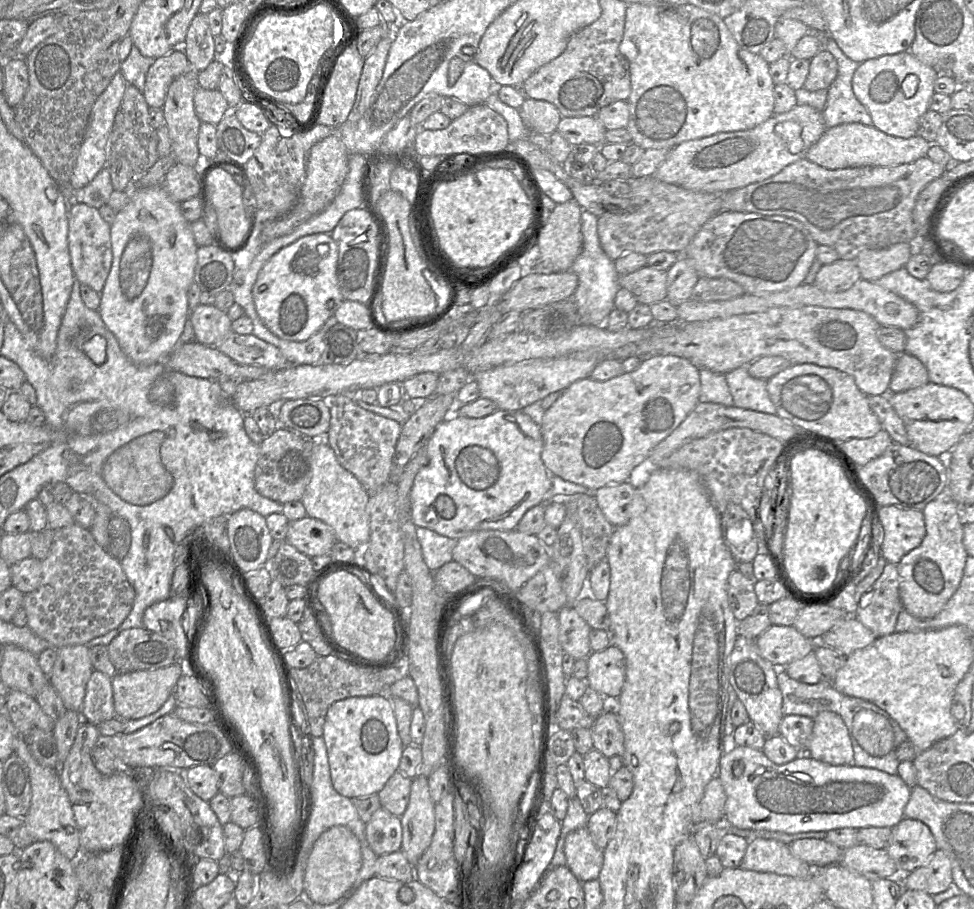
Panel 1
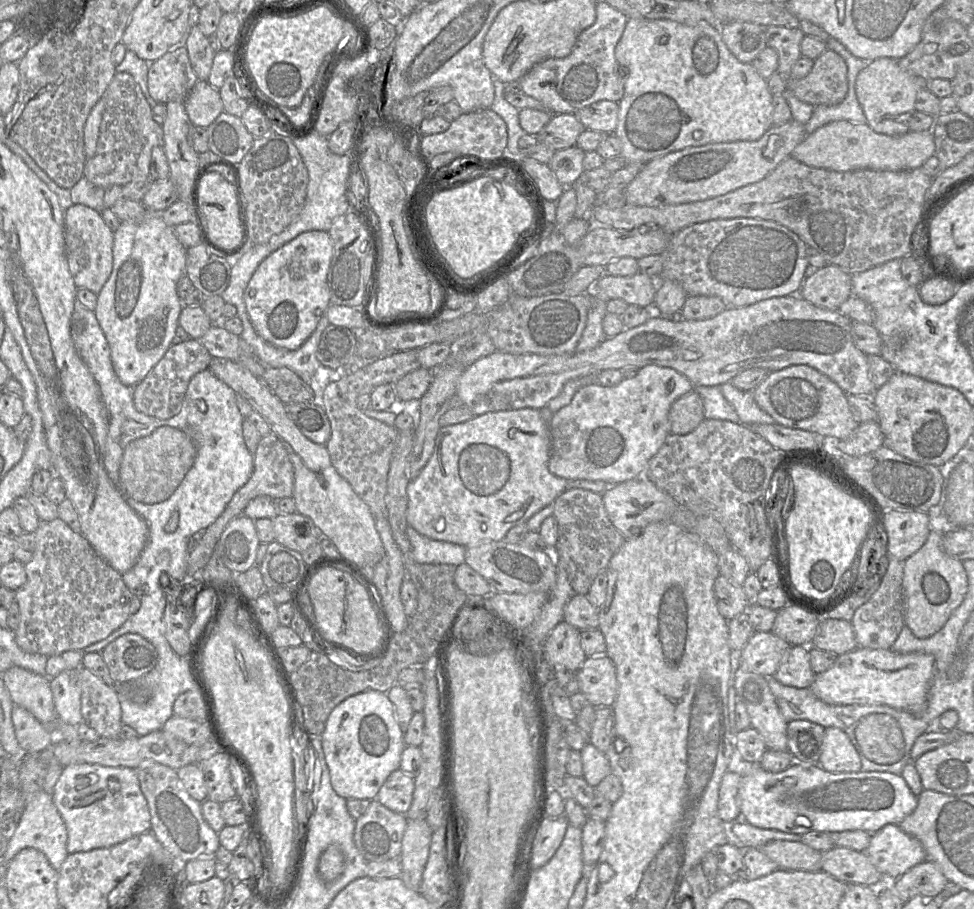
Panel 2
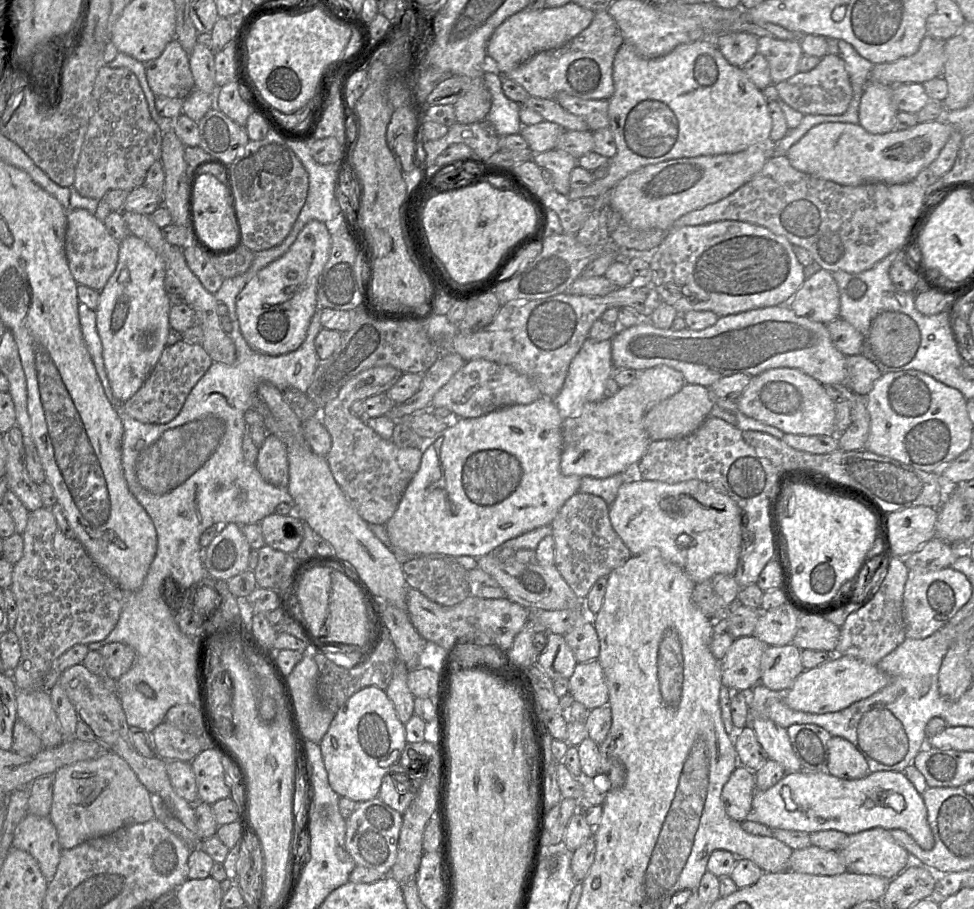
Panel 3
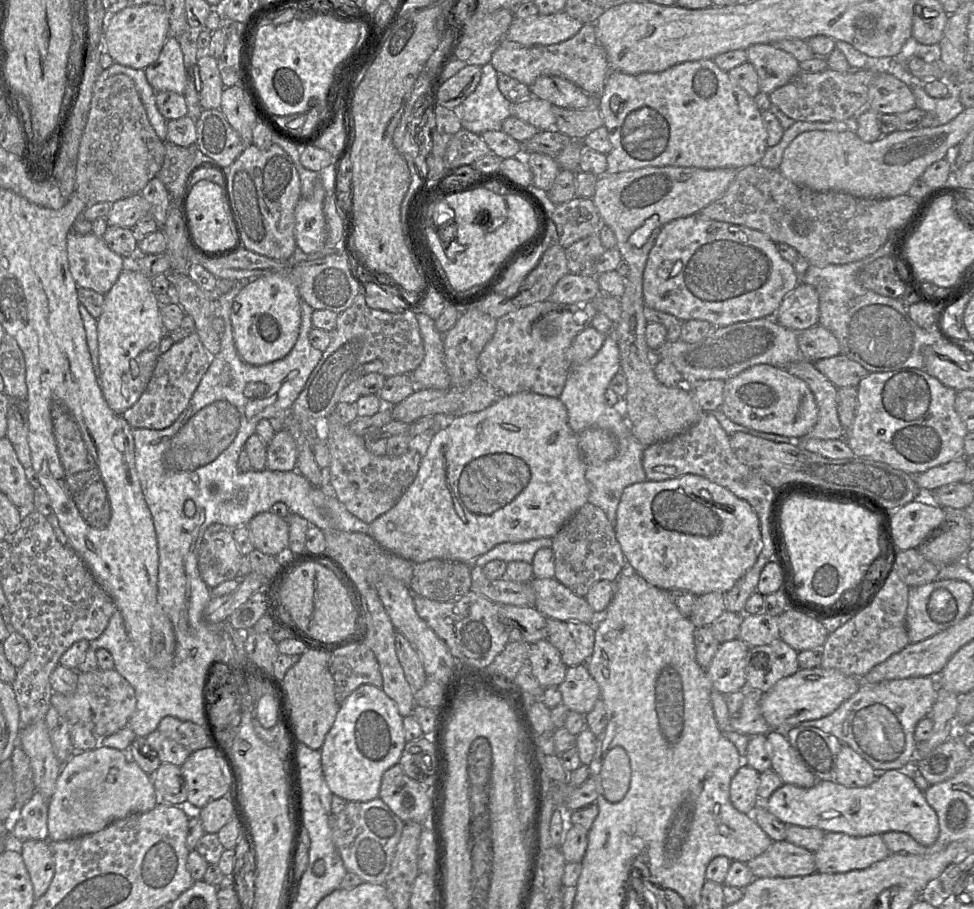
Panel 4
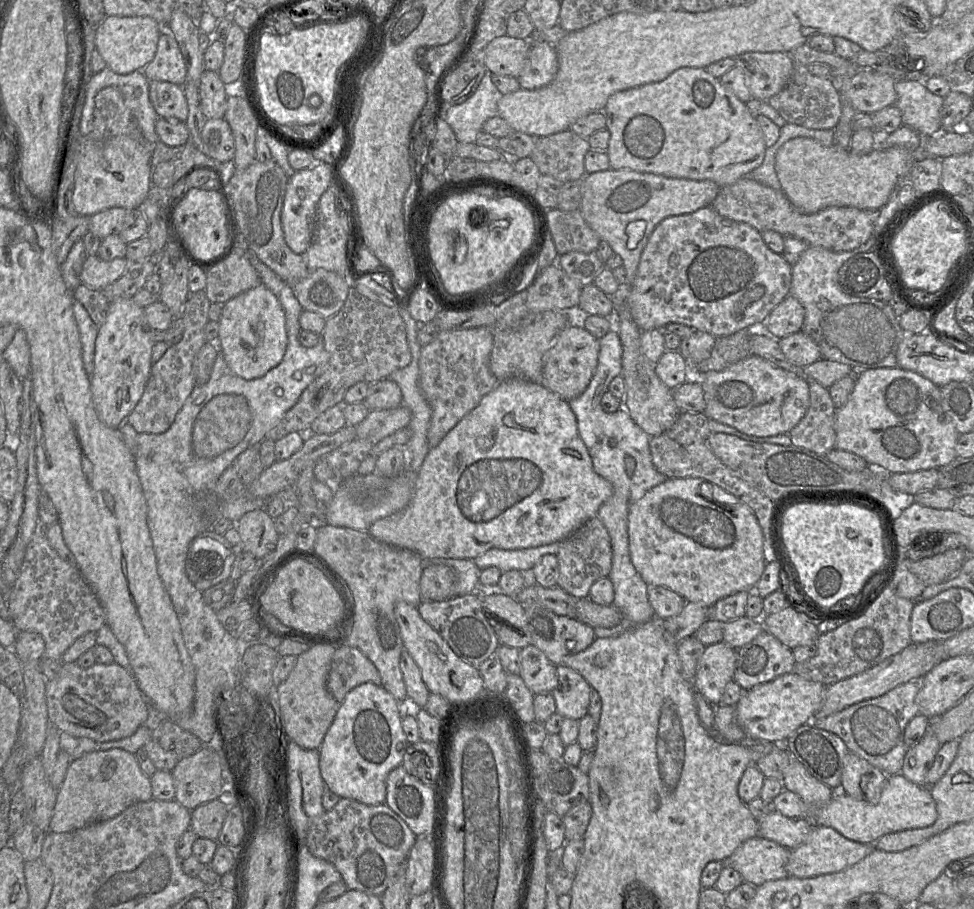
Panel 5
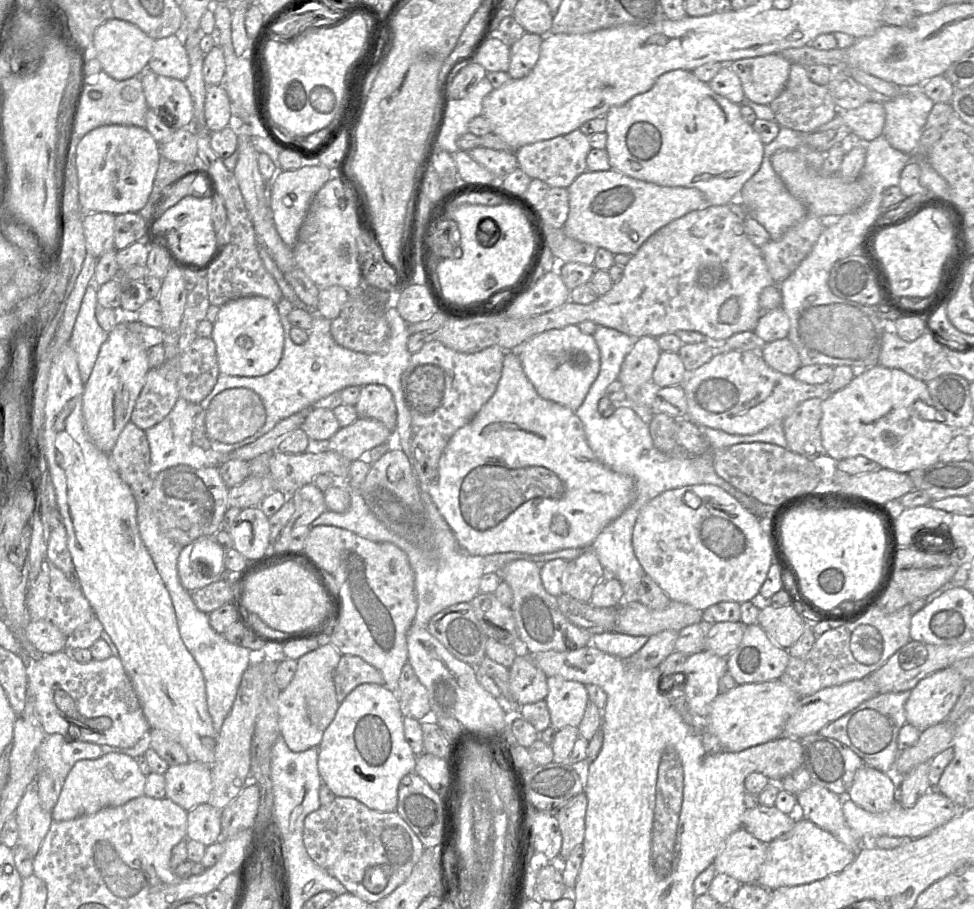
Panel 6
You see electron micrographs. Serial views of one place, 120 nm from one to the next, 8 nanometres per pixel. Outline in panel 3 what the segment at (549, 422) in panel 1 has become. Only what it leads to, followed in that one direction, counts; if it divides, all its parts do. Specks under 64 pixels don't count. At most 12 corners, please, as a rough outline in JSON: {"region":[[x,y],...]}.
{"region":[[658,365],[564,419],[561,472],[632,470],[655,405],[682,373]]}

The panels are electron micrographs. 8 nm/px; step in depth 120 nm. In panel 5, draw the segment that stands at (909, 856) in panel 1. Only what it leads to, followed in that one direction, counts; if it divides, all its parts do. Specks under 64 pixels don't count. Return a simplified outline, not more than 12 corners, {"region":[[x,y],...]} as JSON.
{"region":[[813,825],[790,851],[788,877],[811,878],[856,864],[874,844]]}

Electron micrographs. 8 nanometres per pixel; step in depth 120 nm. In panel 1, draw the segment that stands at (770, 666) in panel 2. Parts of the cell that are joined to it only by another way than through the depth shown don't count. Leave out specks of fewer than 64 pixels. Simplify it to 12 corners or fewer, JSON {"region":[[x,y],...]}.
{"region":[[771,625],[754,642],[779,669],[813,652],[818,641],[793,625]]}

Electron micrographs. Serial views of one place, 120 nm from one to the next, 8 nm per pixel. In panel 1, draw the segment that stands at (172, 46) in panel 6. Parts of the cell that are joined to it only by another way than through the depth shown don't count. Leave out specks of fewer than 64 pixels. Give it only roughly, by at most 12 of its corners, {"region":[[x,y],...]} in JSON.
{"region":[[182,51],[154,59],[143,96],[162,109],[170,84],[194,70]]}

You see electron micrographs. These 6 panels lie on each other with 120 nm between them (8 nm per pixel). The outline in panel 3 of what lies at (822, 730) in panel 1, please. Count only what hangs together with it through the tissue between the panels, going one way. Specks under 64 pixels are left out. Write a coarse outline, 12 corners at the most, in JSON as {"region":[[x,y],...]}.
{"region":[[848,740],[828,742],[827,772],[842,779],[870,773]]}

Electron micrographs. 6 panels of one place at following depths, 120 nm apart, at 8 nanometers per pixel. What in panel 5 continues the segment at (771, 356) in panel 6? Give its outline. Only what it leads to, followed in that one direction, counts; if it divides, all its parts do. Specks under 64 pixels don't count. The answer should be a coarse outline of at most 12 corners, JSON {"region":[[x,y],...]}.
{"region":[[802,331],[780,339],[786,358],[802,368],[822,358]]}

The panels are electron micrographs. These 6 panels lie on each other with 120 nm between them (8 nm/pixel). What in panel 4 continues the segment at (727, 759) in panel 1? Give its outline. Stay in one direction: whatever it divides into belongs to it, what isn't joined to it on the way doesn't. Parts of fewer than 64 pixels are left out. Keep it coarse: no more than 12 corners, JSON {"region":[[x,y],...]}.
{"region":[[911,770],[865,787],[783,784],[763,802],[786,825],[850,836],[939,835]]}

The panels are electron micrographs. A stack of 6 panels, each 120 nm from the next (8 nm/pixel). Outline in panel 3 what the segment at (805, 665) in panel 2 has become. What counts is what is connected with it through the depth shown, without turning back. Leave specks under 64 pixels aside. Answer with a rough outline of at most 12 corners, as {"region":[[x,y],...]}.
{"region":[[793,643],[767,646],[760,682],[787,691],[804,671]]}

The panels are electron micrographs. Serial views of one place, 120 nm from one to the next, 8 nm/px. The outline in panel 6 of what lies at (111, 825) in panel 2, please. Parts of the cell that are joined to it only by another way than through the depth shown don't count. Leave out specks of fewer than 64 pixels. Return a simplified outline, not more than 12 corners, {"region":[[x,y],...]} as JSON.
{"region":[[135,758],[78,760],[52,810],[57,822],[145,795]]}

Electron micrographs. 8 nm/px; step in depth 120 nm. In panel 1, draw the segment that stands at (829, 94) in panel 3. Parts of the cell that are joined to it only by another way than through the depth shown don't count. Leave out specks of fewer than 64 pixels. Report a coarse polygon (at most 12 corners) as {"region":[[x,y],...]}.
{"region":[[821,49],[811,60],[804,88],[829,89],[835,57]]}

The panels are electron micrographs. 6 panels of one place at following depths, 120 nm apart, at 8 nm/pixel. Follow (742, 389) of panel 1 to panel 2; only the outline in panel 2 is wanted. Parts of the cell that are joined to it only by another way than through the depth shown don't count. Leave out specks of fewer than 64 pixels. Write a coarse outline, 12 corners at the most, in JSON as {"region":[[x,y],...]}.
{"region":[[721,386],[743,425],[774,424],[753,391]]}

